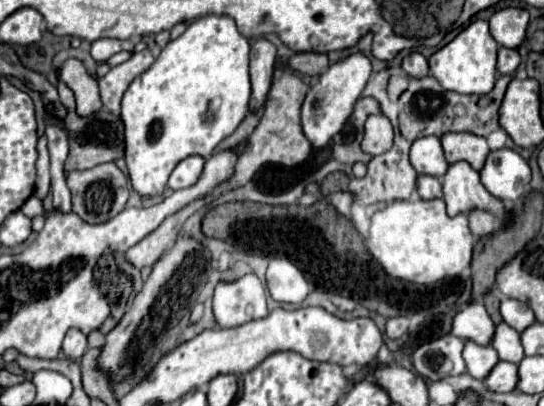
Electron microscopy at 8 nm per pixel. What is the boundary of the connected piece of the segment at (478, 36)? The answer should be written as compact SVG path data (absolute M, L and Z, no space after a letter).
M477 19L465 31L461 31L449 45L445 45L435 55L431 55L431 59L429 59L431 75L447 91L457 91L457 93L465 93L465 95L489 93L497 81L497 69L495 69L497 49L499 49L499 45L489 33L489 23Z

